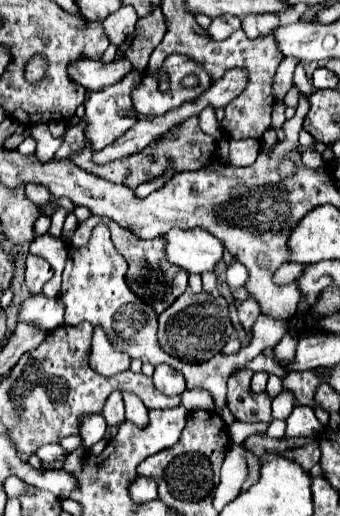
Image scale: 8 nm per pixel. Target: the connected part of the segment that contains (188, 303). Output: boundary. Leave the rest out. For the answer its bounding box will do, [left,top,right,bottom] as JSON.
[158,290,234,364]

